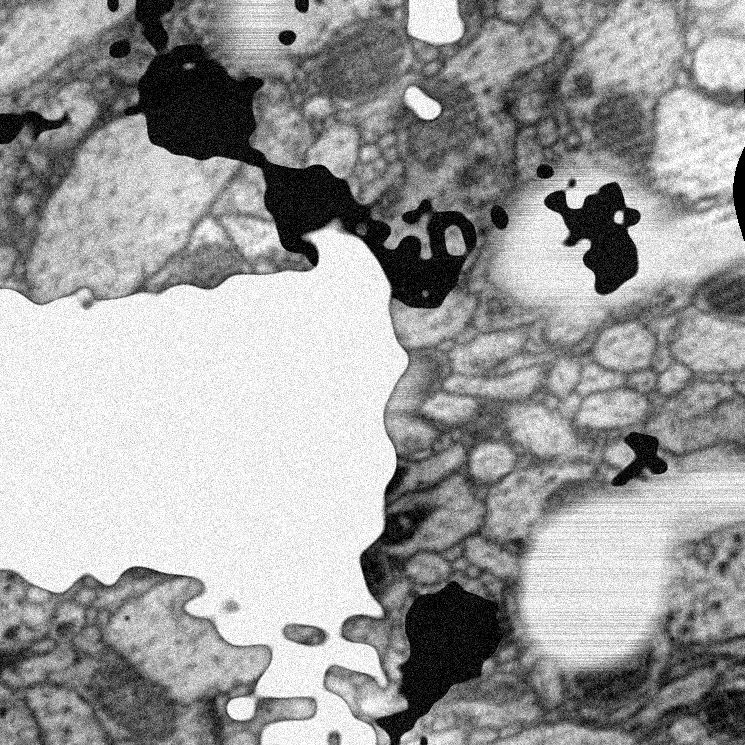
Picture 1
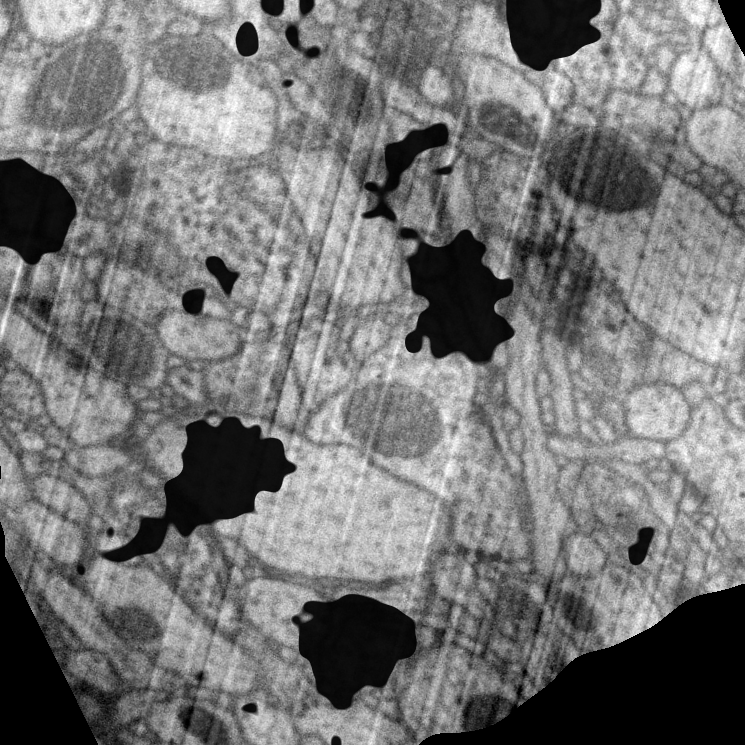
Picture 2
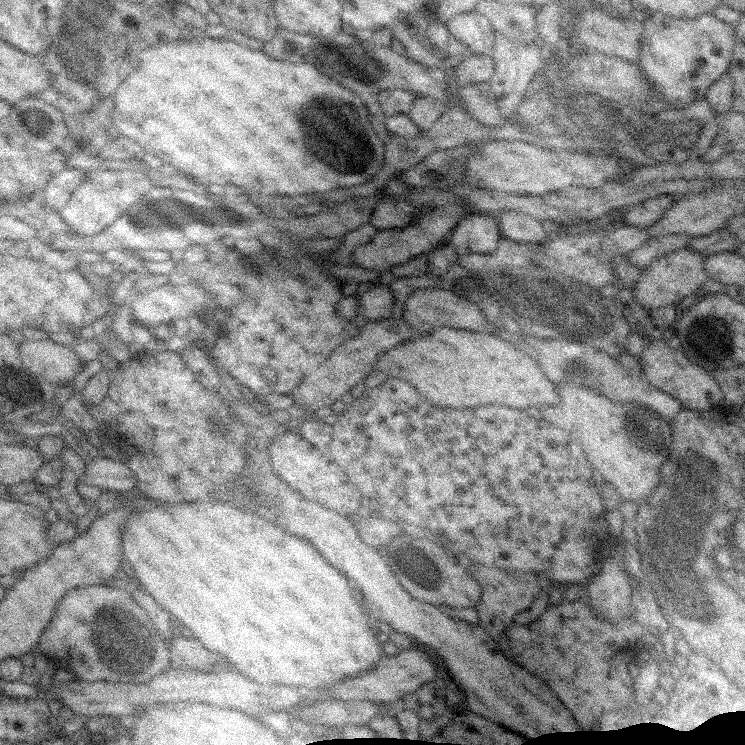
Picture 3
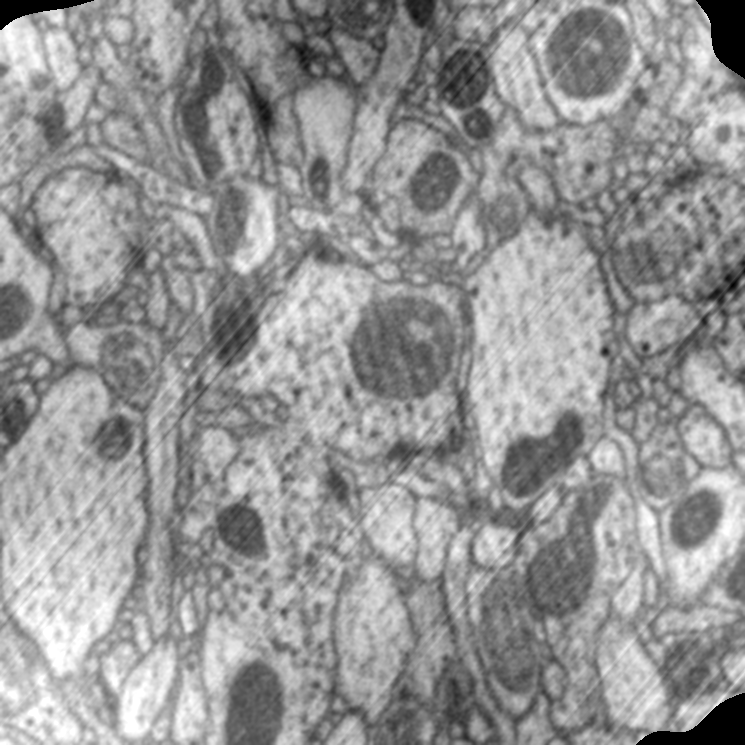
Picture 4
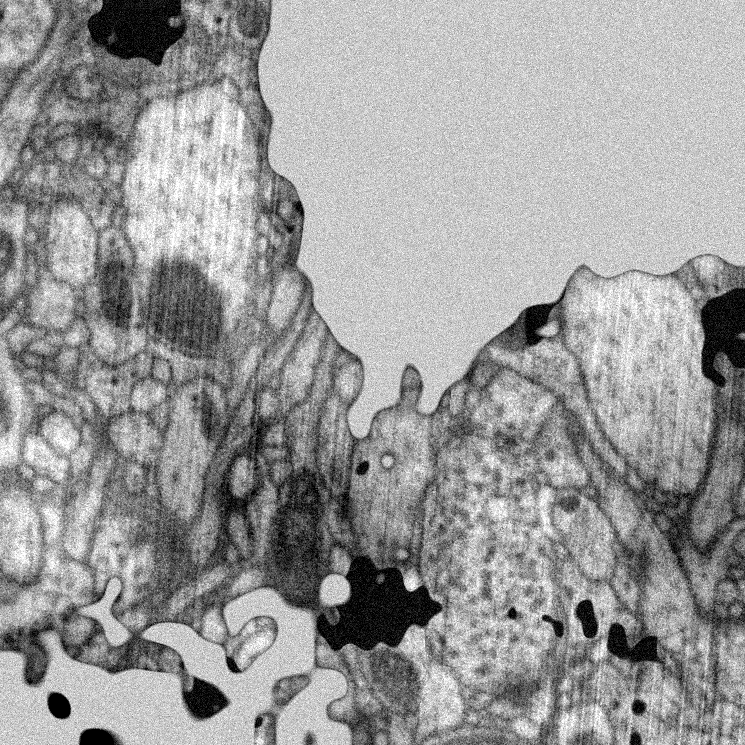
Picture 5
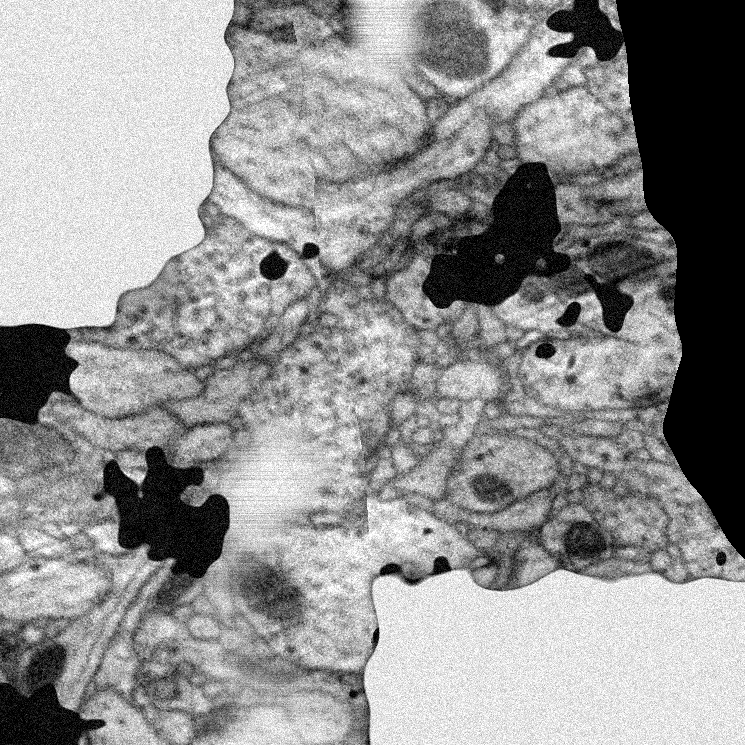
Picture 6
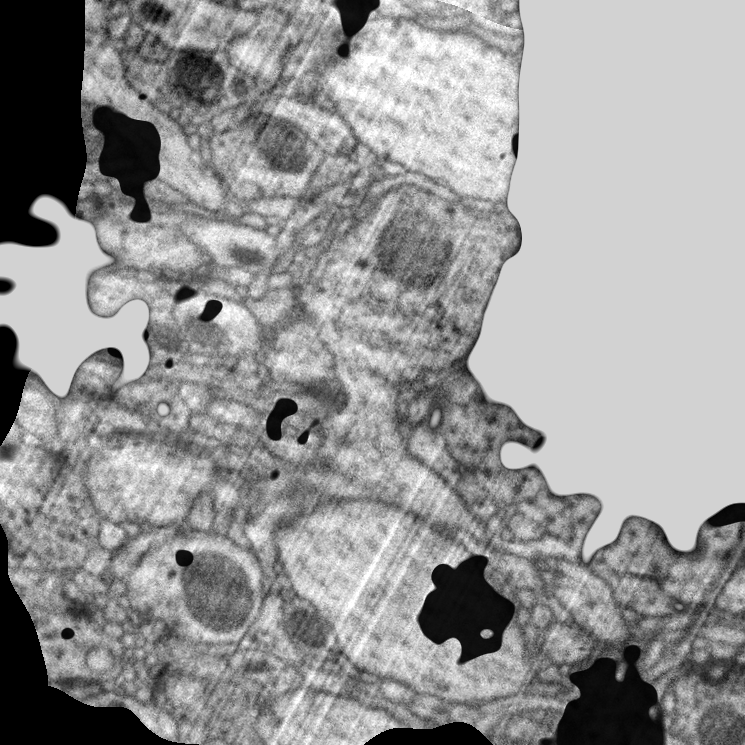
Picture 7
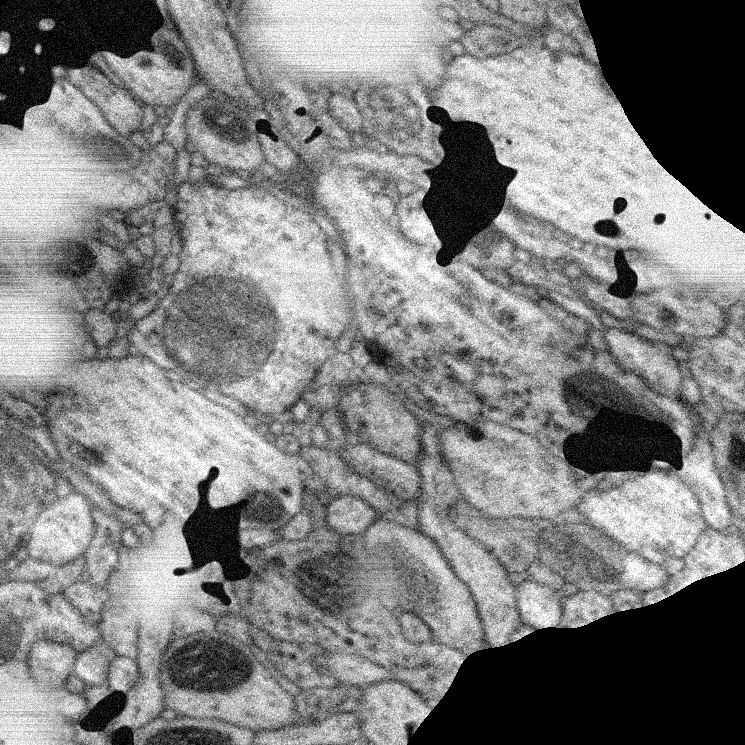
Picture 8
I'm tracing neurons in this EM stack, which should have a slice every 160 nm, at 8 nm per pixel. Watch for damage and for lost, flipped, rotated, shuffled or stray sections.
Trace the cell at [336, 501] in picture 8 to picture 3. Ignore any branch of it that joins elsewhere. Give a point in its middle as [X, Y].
[479, 233]

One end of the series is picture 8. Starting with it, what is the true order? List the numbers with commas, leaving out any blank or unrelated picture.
8, 4, 7, 6, 3, 5, 2, 1

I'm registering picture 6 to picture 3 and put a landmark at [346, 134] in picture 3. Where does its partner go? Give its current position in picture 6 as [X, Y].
[279, 602]

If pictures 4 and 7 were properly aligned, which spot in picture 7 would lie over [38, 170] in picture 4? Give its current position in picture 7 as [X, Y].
[99, 501]

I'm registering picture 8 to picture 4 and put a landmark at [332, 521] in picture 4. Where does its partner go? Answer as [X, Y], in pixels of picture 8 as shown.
[405, 364]

